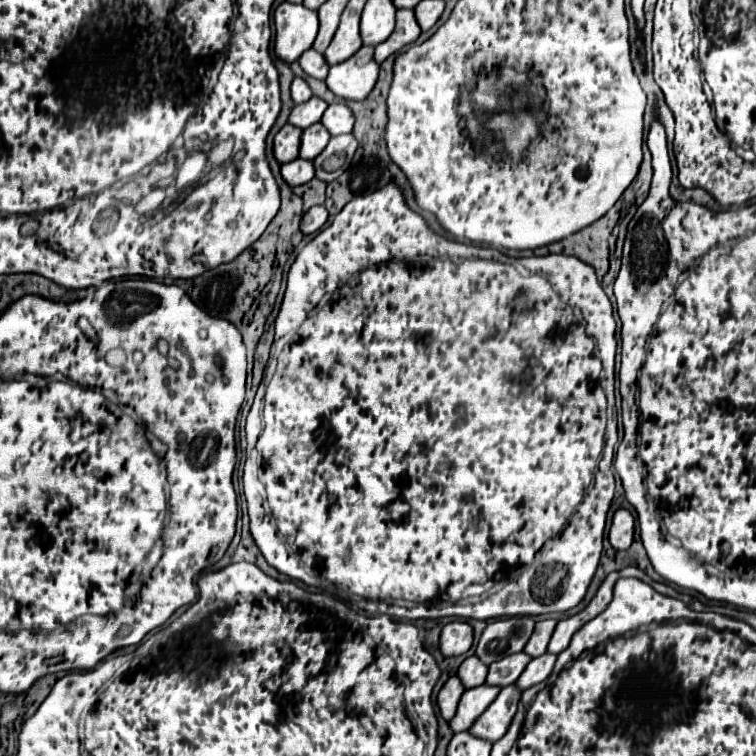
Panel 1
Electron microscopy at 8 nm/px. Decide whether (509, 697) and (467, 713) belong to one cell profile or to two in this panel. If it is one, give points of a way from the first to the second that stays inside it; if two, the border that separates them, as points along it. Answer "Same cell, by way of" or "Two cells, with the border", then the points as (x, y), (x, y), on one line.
Two cells, with the border (469, 732), (469, 729), (473, 728), (475, 721), (485, 712), (485, 709), (495, 701), (502, 688)

